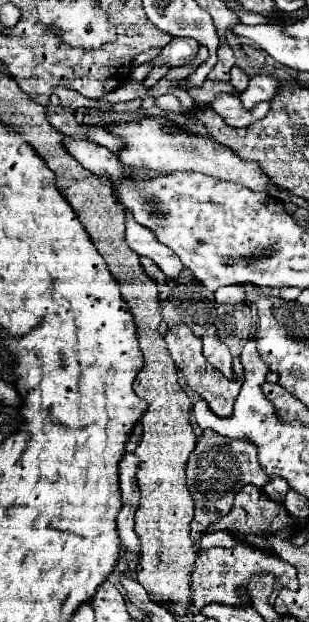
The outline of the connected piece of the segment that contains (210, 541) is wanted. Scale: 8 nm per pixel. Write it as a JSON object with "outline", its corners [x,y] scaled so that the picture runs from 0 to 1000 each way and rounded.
{"outline":[[[722,852],[663,862],[663,881],[676,881],[676,878],[754,878],[754,875],[767,875],[761,862],[741,855],[722,855]]]}

